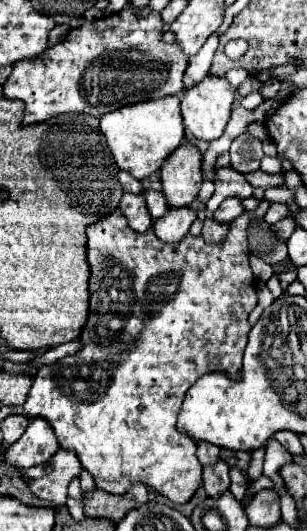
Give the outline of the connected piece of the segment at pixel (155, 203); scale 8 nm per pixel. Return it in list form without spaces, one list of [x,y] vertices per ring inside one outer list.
[[[145,191],[145,199],[147,199],[147,209],[153,219],[159,219],[169,211],[169,203],[161,191]]]

